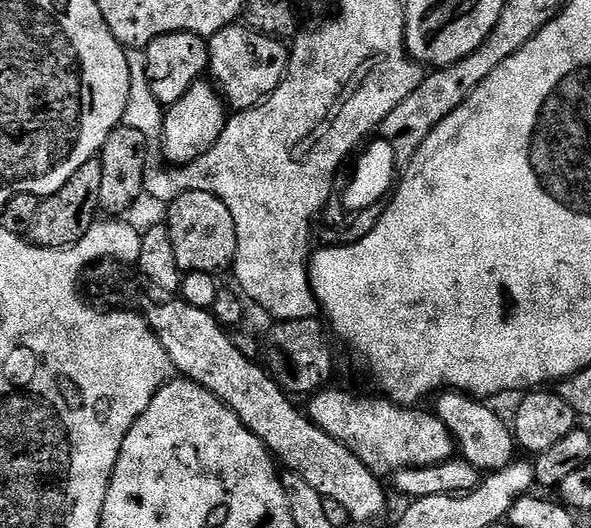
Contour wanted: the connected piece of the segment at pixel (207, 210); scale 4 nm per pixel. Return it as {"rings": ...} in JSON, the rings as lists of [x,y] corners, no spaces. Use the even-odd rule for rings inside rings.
{"rings":[[[196,186],[171,197],[172,205],[168,208],[166,223],[170,230],[170,243],[174,245],[174,254],[178,261],[181,273],[197,272],[215,277],[218,272],[224,272],[233,267],[238,250],[238,230],[234,230],[234,218],[230,215],[228,204],[222,202],[214,194],[205,192],[203,187]]]}

